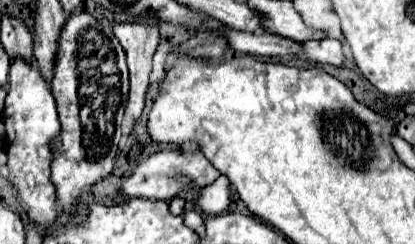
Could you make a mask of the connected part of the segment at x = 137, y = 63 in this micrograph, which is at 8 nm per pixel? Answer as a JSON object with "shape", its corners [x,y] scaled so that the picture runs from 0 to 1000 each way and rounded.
{"shape":[[[275,86],[270,119],[304,209],[304,250],[313,283],[313,381],[308,381],[304,471],[333,488],[347,447],[347,381],[357,365],[366,225],[386,160],[381,102],[352,102],[342,86],[328,94]]]}

